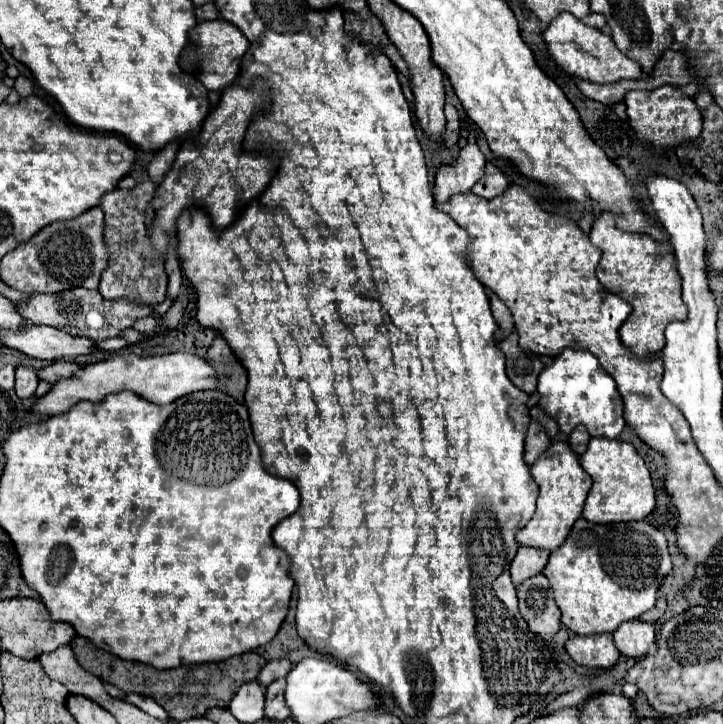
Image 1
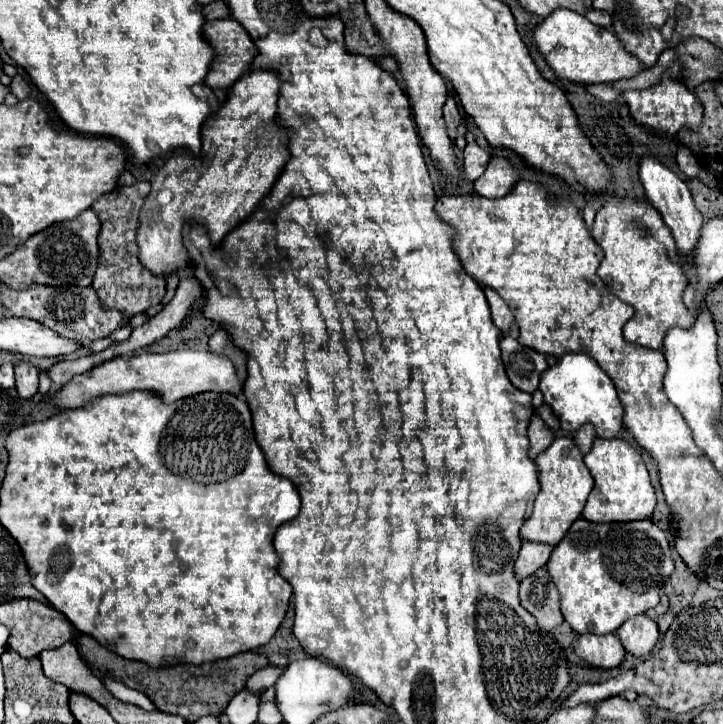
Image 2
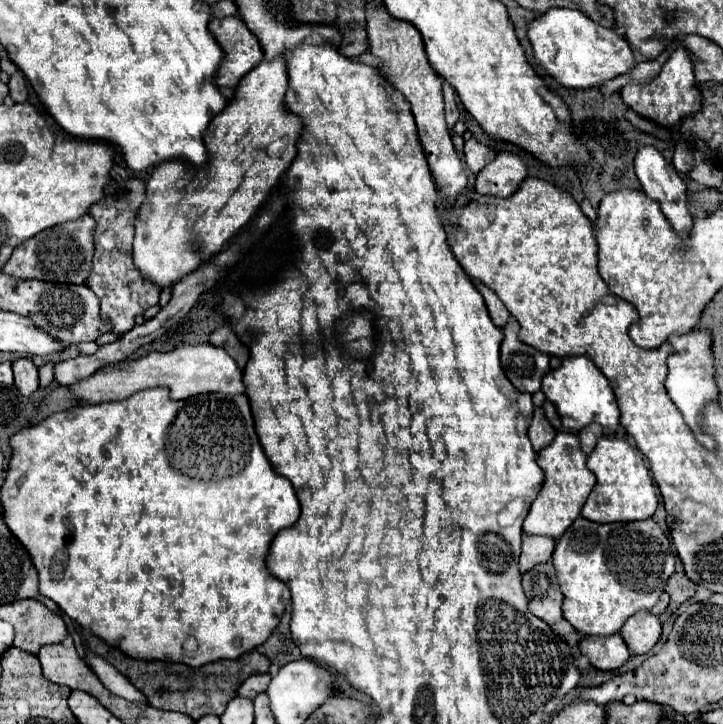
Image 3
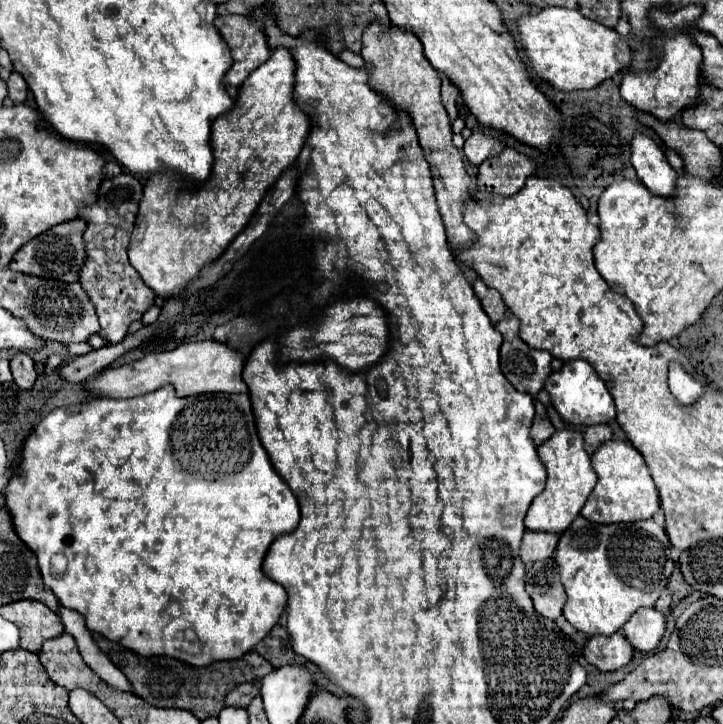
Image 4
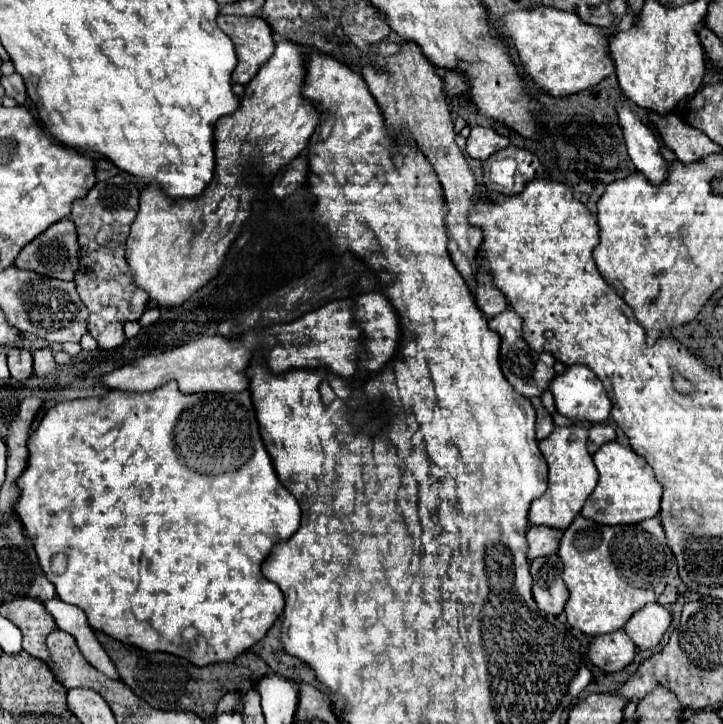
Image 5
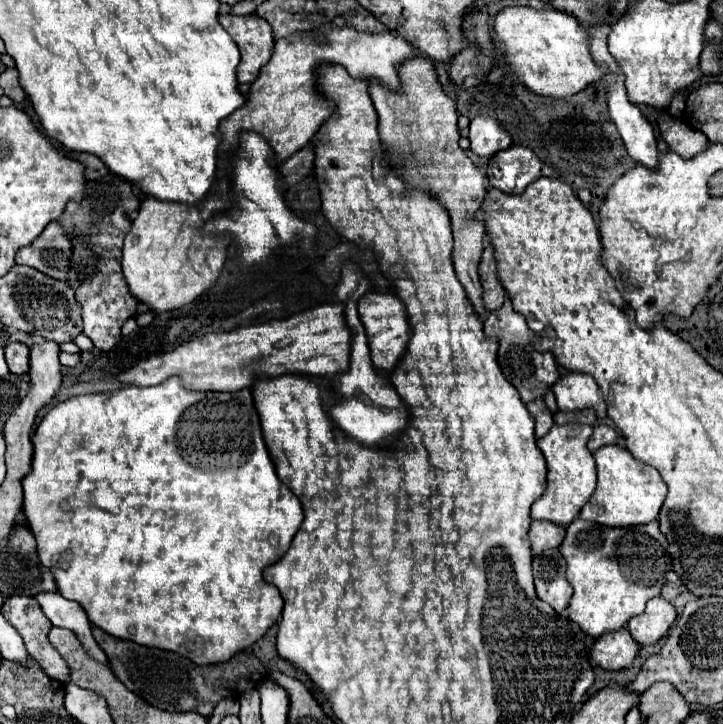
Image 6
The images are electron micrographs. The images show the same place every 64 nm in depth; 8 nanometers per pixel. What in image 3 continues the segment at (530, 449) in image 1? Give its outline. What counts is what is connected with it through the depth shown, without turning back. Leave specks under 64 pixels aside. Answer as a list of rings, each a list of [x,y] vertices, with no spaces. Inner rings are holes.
[[[534,408],[534,418],[532,418],[532,424],[528,428],[528,436],[530,436],[530,442],[532,442],[534,452],[540,452],[542,448],[546,448],[554,440],[556,430],[544,418],[542,408]]]

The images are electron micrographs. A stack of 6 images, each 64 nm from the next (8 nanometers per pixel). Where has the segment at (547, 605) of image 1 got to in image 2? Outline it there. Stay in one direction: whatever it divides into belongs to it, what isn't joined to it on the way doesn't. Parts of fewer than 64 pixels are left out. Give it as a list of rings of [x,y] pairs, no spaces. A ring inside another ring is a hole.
[[[540,568],[520,582],[520,602],[538,620],[538,628],[544,632],[552,632],[564,622],[558,592],[546,568]]]

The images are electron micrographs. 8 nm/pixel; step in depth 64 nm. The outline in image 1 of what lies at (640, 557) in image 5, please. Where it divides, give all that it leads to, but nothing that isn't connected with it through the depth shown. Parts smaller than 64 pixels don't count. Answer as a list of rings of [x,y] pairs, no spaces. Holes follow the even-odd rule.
[[[580,518],[576,520],[566,542],[550,554],[550,560],[542,574],[548,578],[550,588],[554,592],[554,602],[562,612],[560,622],[574,634],[602,634],[614,632],[622,622],[636,620],[646,610],[654,608],[660,582],[666,574],[670,574],[670,570],[672,562],[666,538],[646,520],[626,524],[592,524]]]

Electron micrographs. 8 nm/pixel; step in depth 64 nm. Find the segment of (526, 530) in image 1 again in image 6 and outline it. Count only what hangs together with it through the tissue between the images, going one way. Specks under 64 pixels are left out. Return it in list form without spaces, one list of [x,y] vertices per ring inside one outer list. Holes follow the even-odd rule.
[[[554,424],[552,430],[538,440],[538,448],[542,450],[548,464],[548,488],[532,504],[532,520],[548,520],[560,526],[568,526],[592,496],[596,488],[596,466],[592,454],[586,448],[590,434],[592,426],[588,424]]]

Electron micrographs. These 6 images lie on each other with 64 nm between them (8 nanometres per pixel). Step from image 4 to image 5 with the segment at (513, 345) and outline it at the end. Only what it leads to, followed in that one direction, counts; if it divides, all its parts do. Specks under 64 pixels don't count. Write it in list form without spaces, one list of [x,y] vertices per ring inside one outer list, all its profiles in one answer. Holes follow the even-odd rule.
[[[504,310],[496,318],[490,320],[490,328],[496,330],[502,336],[502,346],[500,346],[500,368],[506,380],[514,386],[516,392],[520,392],[526,398],[540,396],[544,390],[548,390],[550,380],[556,376],[554,372],[554,358],[548,352],[534,352],[522,338],[522,318],[512,310]]]

